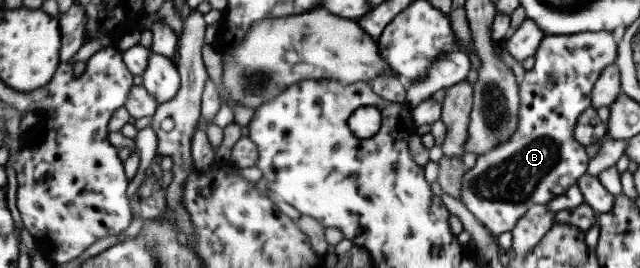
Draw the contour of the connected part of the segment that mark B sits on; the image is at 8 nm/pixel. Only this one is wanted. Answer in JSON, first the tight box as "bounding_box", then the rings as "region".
{"bounding_box":[459,31,616,237],"region":[[[611,31],[544,35],[533,57],[533,66],[530,70],[525,70],[523,80],[518,85],[520,102],[516,130],[507,141],[498,143],[486,153],[477,155],[473,168],[467,168],[461,178],[459,201],[493,237],[504,231],[510,231],[530,205],[545,206],[548,201],[563,194],[586,173],[587,154],[585,148],[573,137],[573,128],[578,115],[590,106],[590,91],[601,70],[606,65],[614,63],[616,44]]]}

